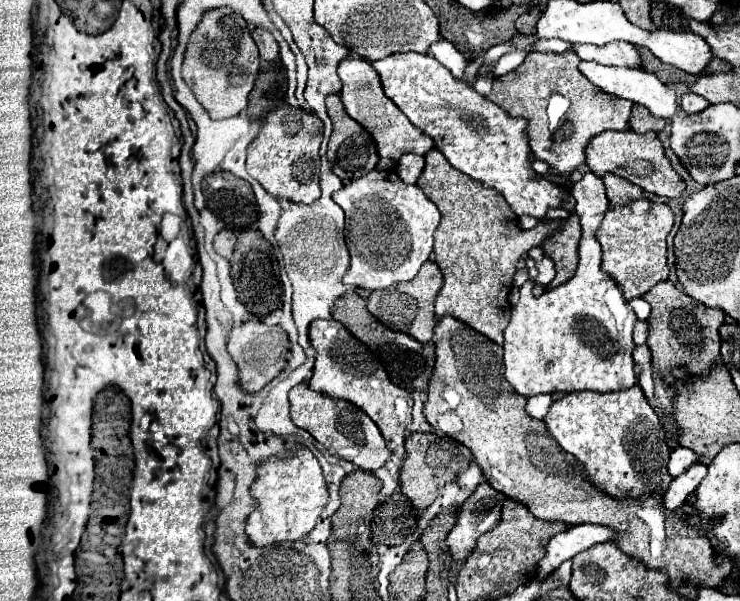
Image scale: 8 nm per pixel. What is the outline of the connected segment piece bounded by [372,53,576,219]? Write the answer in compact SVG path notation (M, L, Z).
M396 53L396 55L388 55L384 59L374 61L372 67L378 71L382 79L384 93L396 103L396 107L416 127L420 127L426 135L434 139L434 147L442 151L442 155L450 161L450 165L466 173L470 179L484 183L484 187L498 191L516 215L530 215L536 219L544 219L548 209L564 209L568 213L574 211L576 201L572 199L572 193L568 187L560 187L558 183L552 183L550 179L544 179L534 173L524 119L510 117L502 107L488 101L484 95L476 93L472 85L456 79L440 61L436 61L430 55Z

